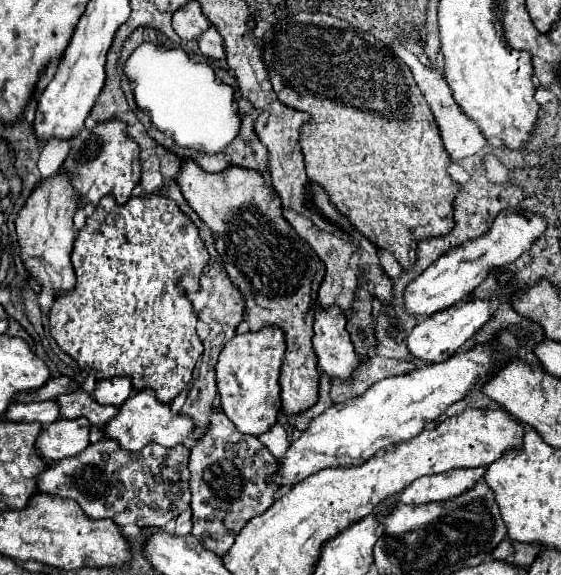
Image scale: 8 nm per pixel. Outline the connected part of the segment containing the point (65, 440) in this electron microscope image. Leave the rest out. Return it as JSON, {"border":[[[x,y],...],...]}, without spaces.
{"border":[[[58,419],[42,427],[34,449],[46,461],[60,461],[88,447],[88,419]]]}

